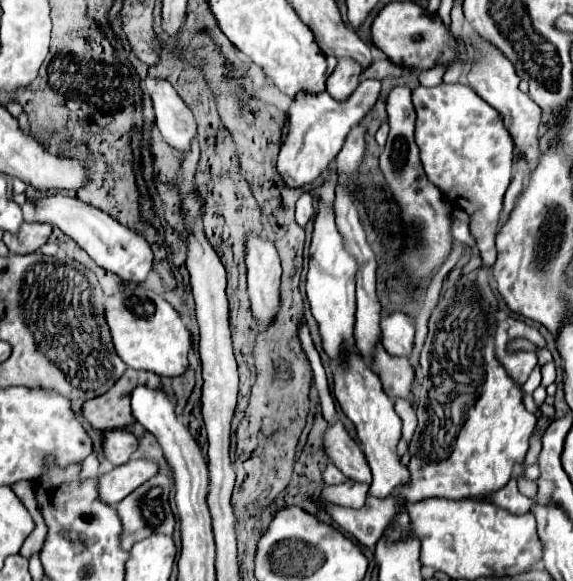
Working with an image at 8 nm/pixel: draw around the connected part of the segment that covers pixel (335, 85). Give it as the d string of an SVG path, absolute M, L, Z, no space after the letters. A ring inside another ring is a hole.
M338 58L338 64L336 64L334 72L326 80L328 92L336 100L344 100L346 96L350 96L350 92L354 92L354 88L358 88L360 72L362 72L362 66L356 60Z

